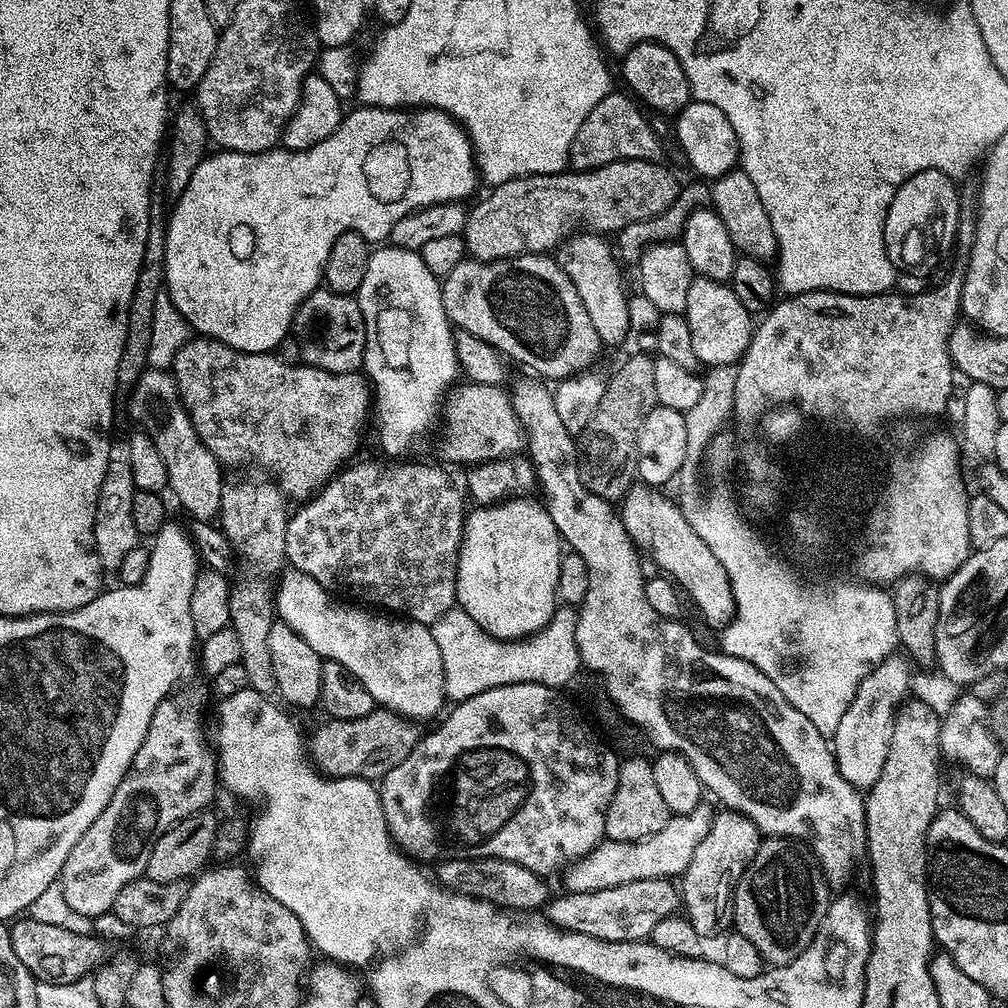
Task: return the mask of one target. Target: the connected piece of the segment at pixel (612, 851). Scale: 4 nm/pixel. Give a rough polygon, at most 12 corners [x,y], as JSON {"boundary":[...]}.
{"boundary":[[714,808],[658,834],[605,839],[563,873],[569,892],[683,877]]}

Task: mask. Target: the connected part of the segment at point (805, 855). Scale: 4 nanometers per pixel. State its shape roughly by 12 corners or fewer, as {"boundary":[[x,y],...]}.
{"boundary":[[761,839],[732,899],[737,933],[788,964],[830,885],[807,844]]}

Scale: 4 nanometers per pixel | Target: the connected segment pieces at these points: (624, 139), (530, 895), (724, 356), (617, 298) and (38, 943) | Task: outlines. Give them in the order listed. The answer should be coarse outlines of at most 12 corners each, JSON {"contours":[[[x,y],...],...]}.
{"contours":[[[609,91],[568,151],[575,171],[656,162],[660,140],[631,95]],[[497,856],[444,858],[445,888],[516,912],[543,909],[545,877]],[[696,276],[682,315],[701,365],[740,363],[754,316],[725,281]],[[599,232],[555,249],[601,345],[628,336],[622,265]],[[11,921],[18,962],[40,982],[73,984],[106,959],[95,935]]]}

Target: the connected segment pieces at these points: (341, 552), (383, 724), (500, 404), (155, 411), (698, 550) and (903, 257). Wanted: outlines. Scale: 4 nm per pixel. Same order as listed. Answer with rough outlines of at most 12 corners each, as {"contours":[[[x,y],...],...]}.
{"contours":[[[353,463],[288,517],[286,560],[431,626],[465,497],[436,464]],[[373,707],[306,740],[325,776],[379,781],[422,732]],[[457,383],[440,452],[456,464],[515,456],[525,430],[501,385]],[[148,368],[127,396],[193,521],[220,515],[226,476],[175,376]],[[633,484],[619,505],[705,622],[736,614],[730,578],[679,503]],[[947,171],[896,191],[884,241],[897,269],[931,273],[962,215]]]}

